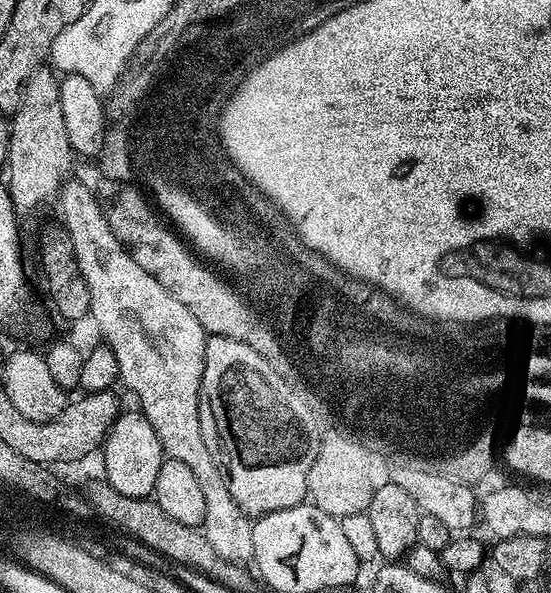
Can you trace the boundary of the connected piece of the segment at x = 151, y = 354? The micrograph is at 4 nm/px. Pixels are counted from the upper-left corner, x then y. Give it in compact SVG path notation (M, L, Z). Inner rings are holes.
M67 180L58 194L56 207L62 212L60 224L68 231L72 239L72 251L76 251L76 263L80 263L80 275L84 275L84 283L88 283L88 299L90 300L89 320L94 321L104 344L111 349L118 364L118 375L121 384L126 384L134 392L138 400L137 408L152 423L152 431L156 431L156 439L160 439L163 454L171 461L186 464L196 475L200 483L200 491L204 491L204 519L201 528L204 530L208 543L216 547L216 553L225 561L246 563L253 558L252 521L239 507L236 499L232 499L230 482L227 474L218 466L214 458L215 450L206 444L204 421L198 418L200 398L202 395L202 375L204 371L204 351L206 350L206 330L200 327L196 315L180 303L136 259L130 259L125 245L118 241L112 233L106 219L98 213L94 201L87 196L86 183L81 180Z

